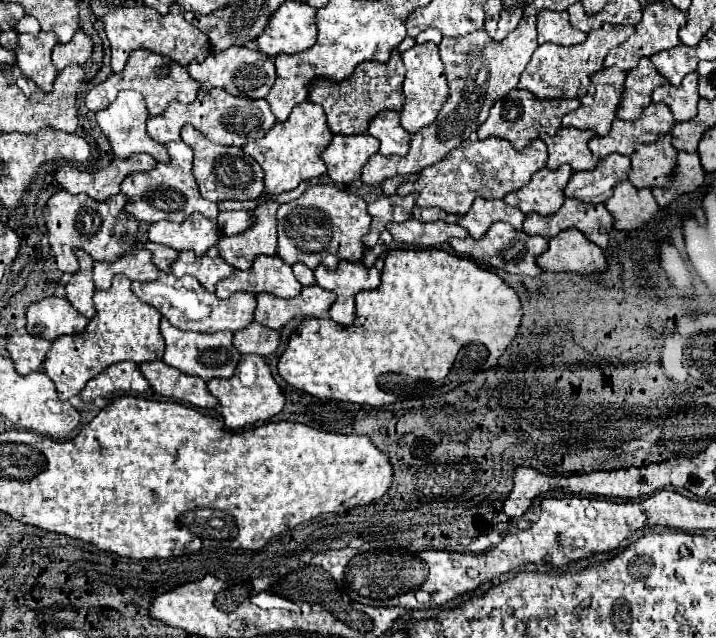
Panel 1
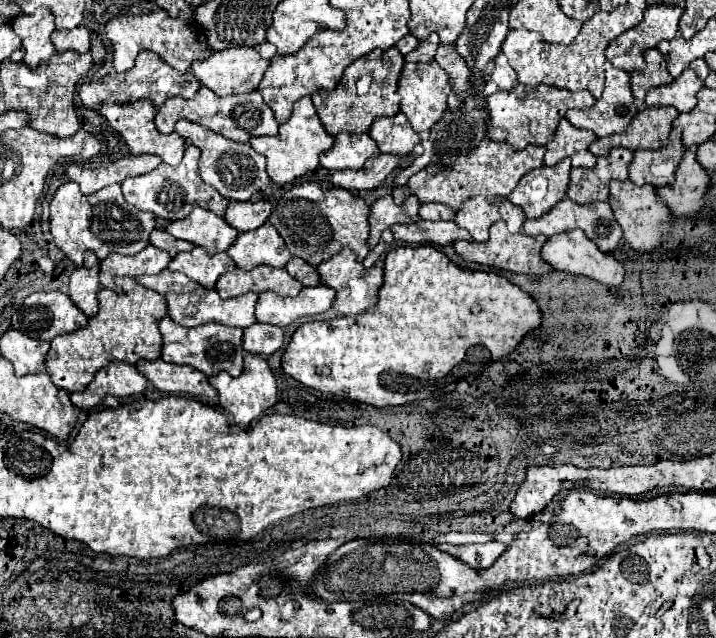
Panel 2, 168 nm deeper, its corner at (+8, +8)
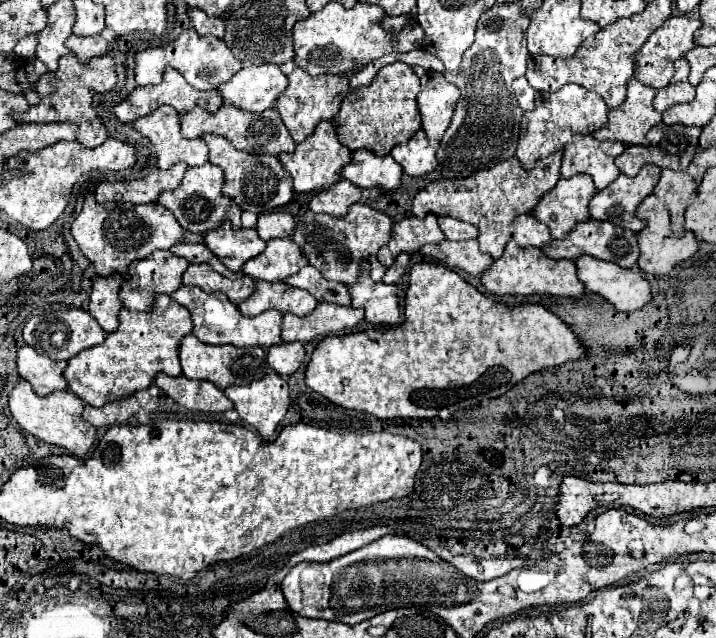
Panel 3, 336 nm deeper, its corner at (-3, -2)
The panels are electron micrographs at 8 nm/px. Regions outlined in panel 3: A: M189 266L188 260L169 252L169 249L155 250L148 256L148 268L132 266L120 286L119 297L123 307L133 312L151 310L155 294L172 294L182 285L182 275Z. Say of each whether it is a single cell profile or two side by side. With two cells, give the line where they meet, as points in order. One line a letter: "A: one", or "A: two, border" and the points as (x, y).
A: one

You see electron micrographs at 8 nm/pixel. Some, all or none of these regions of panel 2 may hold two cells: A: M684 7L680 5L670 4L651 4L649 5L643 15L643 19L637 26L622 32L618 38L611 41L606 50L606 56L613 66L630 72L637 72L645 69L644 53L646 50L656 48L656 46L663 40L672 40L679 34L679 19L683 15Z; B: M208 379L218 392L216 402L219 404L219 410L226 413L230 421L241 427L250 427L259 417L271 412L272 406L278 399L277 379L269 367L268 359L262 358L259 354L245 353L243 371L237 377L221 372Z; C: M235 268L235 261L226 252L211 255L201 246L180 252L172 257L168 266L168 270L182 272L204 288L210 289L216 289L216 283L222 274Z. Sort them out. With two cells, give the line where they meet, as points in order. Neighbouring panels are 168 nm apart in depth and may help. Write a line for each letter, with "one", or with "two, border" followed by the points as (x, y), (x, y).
A: one
B: one
C: one

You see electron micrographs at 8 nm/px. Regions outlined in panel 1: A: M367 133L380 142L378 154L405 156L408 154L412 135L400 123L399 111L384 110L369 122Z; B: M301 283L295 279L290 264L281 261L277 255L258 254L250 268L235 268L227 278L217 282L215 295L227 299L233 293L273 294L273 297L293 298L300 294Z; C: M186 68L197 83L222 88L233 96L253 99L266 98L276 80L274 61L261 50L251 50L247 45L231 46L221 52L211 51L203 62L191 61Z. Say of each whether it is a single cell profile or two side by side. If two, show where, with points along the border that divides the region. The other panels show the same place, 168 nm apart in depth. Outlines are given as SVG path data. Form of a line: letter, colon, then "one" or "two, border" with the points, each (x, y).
A: one
B: one
C: one

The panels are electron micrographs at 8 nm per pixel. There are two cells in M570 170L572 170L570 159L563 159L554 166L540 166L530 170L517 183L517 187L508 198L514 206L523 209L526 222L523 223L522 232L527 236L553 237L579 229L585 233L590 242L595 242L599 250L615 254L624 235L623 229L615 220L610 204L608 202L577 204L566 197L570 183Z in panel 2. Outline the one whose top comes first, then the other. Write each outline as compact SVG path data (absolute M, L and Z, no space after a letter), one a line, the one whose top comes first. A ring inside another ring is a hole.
M570 159L530 170L508 198L514 206L523 209L526 219L540 218L566 197L570 170Z
M569 197L560 200L556 206L553 206L552 210L540 218L526 219L526 222L523 223L522 232L527 236L545 235L546 237L553 237L576 229L582 230L590 242L595 242L597 248L605 253L615 254L616 249L624 239L623 229L615 220L615 215L608 202L577 204Z

